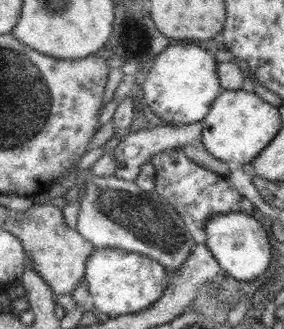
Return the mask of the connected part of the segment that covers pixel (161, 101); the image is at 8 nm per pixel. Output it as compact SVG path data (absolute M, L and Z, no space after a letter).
M195 44L168 45L154 57L154 65L143 83L143 101L168 124L202 121L215 98L223 91L214 54Z

